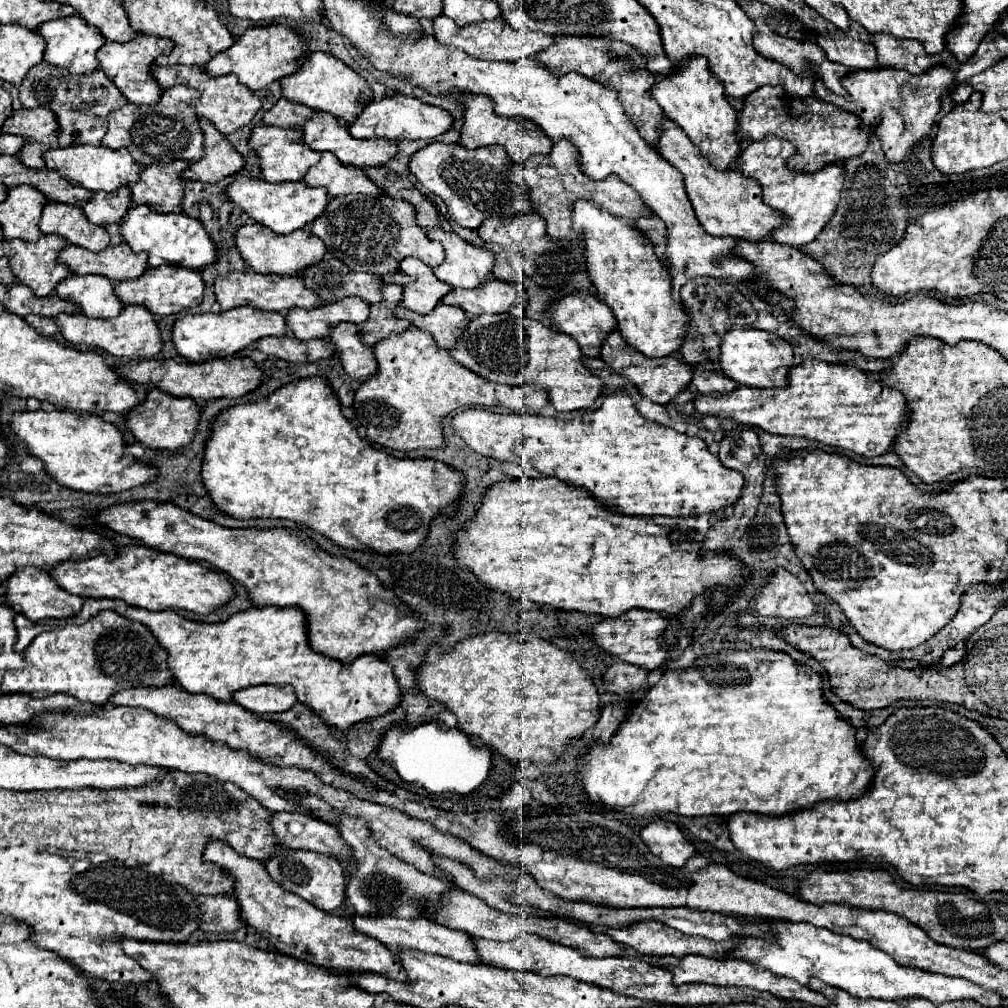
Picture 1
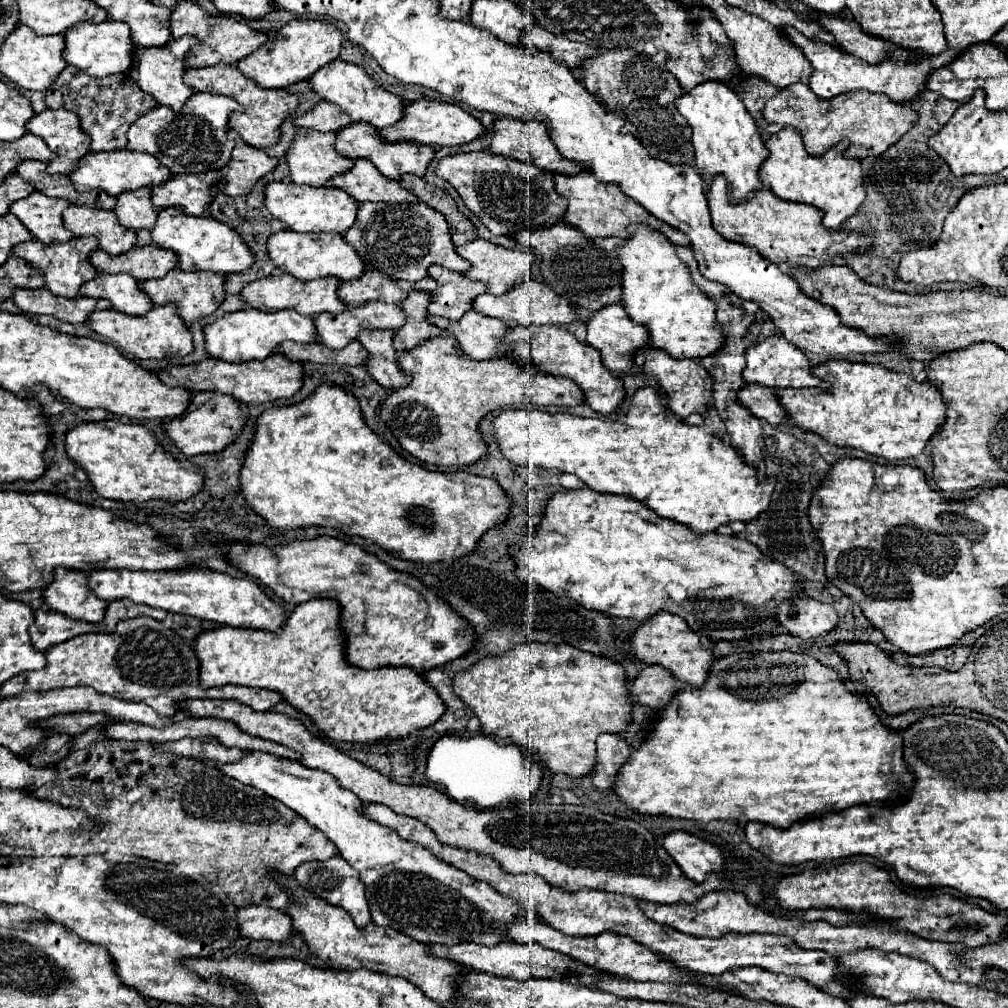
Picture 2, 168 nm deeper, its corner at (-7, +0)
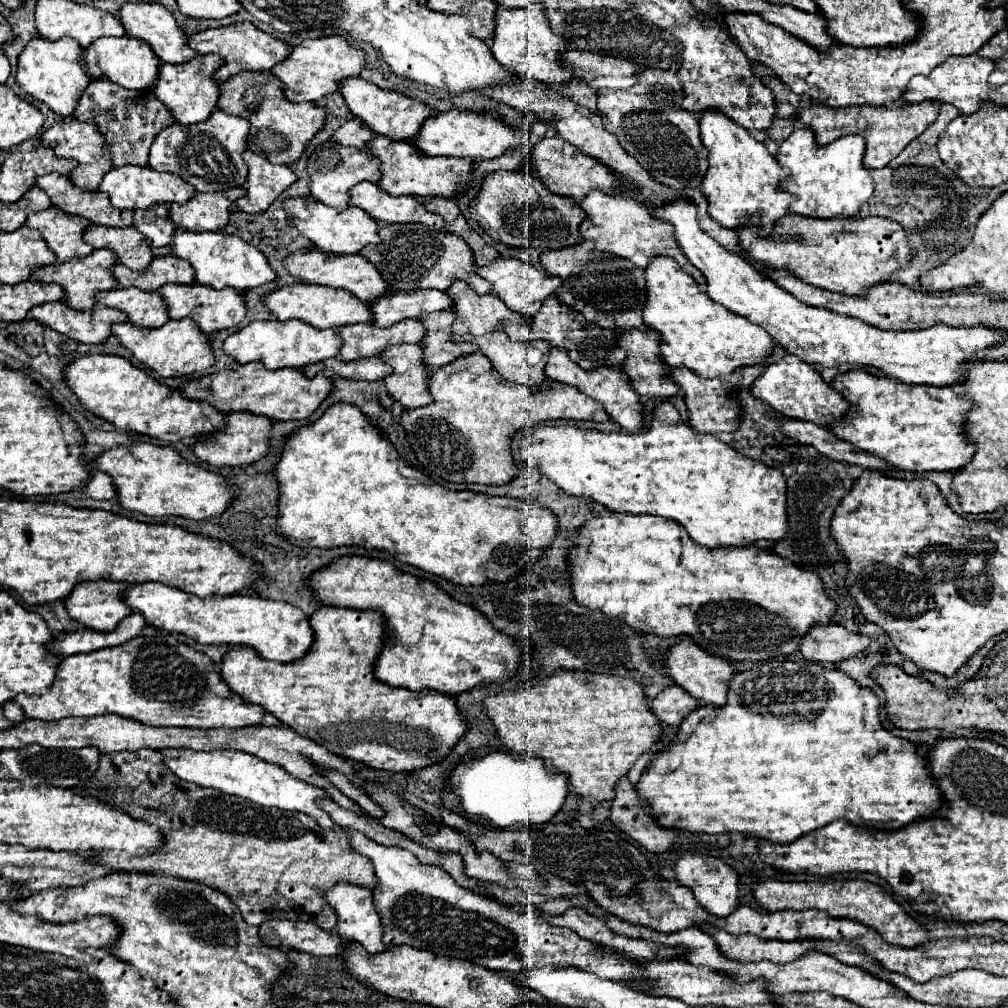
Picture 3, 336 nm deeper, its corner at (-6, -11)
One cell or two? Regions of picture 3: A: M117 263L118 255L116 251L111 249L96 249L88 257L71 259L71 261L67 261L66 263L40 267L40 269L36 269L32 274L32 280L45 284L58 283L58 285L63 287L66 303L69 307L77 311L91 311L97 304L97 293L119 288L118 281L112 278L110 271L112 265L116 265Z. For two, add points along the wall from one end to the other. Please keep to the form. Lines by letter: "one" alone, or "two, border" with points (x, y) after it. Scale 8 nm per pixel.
A: one

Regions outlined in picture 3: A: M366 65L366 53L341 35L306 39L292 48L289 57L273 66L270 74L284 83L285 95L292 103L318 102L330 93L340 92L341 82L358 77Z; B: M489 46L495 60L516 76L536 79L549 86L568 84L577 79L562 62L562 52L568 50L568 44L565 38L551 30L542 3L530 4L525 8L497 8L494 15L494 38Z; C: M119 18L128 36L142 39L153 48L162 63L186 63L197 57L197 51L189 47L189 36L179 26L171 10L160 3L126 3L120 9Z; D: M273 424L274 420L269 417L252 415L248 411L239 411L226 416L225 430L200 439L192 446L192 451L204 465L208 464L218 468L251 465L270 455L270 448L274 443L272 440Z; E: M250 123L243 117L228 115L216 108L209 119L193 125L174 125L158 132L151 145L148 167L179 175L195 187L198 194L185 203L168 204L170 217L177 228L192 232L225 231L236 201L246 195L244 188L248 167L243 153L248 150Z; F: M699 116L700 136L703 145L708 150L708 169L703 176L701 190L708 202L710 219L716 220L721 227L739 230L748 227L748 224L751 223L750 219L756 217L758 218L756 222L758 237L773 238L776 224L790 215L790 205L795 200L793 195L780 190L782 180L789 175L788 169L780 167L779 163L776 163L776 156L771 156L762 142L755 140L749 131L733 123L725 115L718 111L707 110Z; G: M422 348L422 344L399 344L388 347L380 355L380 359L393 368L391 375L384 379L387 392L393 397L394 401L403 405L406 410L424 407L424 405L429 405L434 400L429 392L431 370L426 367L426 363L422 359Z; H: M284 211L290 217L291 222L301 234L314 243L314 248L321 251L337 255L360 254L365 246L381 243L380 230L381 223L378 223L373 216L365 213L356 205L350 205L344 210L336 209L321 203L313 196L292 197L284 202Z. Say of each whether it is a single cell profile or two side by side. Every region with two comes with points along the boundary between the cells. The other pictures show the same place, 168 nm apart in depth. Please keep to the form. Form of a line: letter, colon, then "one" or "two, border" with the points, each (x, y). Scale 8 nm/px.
A: one
B: one
C: one
D: one
E: two, border (243, 187), (237, 186), (224, 190), (198, 192)
F: one
G: one
H: one

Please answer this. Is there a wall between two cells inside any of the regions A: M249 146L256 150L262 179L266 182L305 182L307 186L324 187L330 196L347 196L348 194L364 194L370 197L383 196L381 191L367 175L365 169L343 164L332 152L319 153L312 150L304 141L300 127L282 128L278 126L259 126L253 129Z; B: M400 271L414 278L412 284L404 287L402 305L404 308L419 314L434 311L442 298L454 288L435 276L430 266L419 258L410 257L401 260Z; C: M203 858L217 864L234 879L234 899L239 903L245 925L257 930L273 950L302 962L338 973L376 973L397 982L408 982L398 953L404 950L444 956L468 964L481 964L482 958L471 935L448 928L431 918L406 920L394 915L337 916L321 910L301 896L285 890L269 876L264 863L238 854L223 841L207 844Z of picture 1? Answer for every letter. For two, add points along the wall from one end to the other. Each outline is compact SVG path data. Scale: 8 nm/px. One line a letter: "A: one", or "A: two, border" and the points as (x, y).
A: two, border (322, 153), (318, 161), (306, 172), (302, 180)
B: one
C: two, border (350, 916), (353, 926), (358, 931), (378, 939), (397, 955)

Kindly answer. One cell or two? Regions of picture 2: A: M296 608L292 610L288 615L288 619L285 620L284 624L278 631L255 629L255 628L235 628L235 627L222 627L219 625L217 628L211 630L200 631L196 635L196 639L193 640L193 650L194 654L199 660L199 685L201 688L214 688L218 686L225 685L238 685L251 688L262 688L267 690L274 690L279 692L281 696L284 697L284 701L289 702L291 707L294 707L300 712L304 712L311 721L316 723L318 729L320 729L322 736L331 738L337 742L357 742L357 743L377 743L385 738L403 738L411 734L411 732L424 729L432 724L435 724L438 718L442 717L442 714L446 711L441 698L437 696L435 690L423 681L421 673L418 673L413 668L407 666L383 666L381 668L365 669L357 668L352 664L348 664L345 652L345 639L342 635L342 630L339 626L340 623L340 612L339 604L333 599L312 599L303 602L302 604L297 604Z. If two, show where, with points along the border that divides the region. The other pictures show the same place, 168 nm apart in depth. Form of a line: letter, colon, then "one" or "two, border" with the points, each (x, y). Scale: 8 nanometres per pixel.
A: one

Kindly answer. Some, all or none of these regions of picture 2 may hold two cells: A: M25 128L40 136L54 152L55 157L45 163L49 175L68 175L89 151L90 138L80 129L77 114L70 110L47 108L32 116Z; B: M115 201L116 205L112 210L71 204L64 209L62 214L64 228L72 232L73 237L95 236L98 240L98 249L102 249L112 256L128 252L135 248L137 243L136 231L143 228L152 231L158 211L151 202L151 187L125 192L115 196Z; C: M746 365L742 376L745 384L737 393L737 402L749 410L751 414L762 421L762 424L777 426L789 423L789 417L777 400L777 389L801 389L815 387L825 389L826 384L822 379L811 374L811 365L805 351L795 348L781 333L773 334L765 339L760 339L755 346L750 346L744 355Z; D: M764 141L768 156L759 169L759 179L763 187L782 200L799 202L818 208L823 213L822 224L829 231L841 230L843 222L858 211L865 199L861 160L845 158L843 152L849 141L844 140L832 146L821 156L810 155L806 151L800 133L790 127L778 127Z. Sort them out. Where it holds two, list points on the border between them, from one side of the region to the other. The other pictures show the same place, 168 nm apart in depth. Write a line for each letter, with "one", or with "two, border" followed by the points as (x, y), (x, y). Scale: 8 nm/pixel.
A: one
B: two, border (112, 210), (115, 218), (122, 225), (130, 227), (135, 231)
C: two, border (745, 383), (755, 382), (775, 390)
D: one

